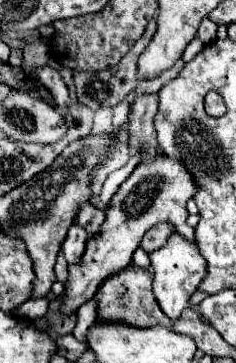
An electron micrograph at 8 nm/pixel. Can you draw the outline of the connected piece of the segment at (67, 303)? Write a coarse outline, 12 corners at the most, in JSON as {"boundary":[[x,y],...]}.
{"boundary":[[161,156],[119,186],[69,266],[61,314],[131,264],[143,234],[173,222],[189,242],[193,180]]}

